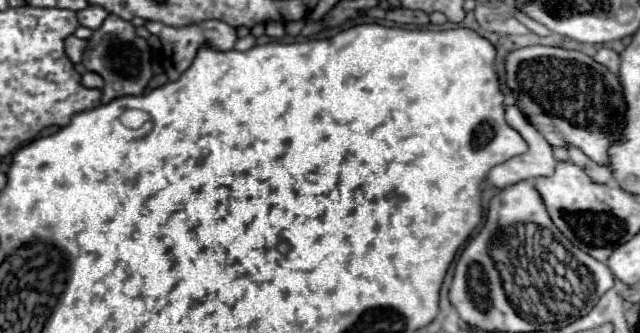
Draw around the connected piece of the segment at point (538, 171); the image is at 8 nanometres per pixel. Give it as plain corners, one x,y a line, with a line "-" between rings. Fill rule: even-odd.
507,107
505,117
507,117
507,123
523,135
529,149
527,153
519,157
511,157
509,161
493,167
487,177
489,183
503,189
507,185
515,185
525,179
553,175
555,155
553,155
553,147
545,141
545,137
533,125
529,125
527,117
517,107

